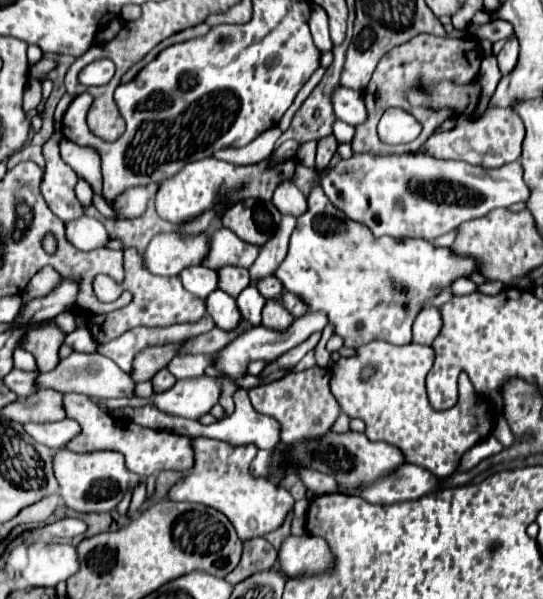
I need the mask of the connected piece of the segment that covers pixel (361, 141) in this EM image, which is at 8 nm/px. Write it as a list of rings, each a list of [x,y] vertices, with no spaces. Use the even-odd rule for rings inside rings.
[[[428,34],[416,36],[412,38],[412,42],[400,44],[396,48],[392,48],[386,56],[382,56],[382,60],[378,62],[374,76],[366,88],[366,108],[368,108],[368,118],[366,122],[358,124],[354,130],[354,138],[350,142],[354,152],[364,152],[364,150],[372,150],[372,154],[392,154],[392,152],[416,152],[420,150],[420,146],[434,134],[434,130],[450,116],[454,116],[452,110],[428,110],[428,108],[412,108],[408,106],[406,98],[404,98],[404,90],[408,86],[432,86],[438,80],[450,80],[456,84],[468,84],[478,76],[480,70],[480,62],[482,62],[482,52],[480,46],[474,38],[432,38]],[[388,108],[404,108],[406,112],[414,114],[414,118],[422,124],[422,132],[420,136],[410,142],[410,144],[398,144],[398,146],[388,146],[384,142],[380,142],[380,138],[376,136],[376,124],[380,120],[380,116],[384,114],[384,110]]]

